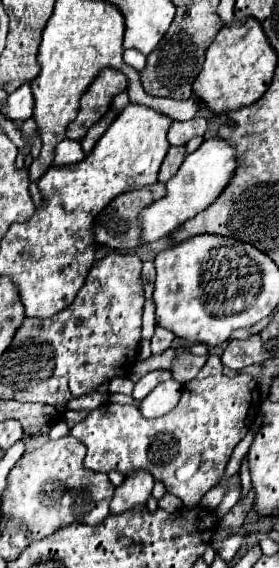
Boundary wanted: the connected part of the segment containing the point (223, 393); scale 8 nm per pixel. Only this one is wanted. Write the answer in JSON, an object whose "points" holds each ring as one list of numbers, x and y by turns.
{"points":[[210,355,206,365,200,369,200,373,190,381,190,391,182,393,180,403,170,411,170,415,158,417,158,419,146,419,140,415,140,409,136,405,118,405,118,403,104,403,92,411,88,411,86,419,72,427,70,435,82,441,88,449,84,457,84,467,100,473,120,471,122,475,130,475,134,471,148,471,152,477,160,483,164,483,166,491,180,497,184,507,194,509,198,507,202,495,216,487,220,483,224,469,228,465,228,459,234,451,234,447,242,441,248,427,252,425,252,411,258,413,260,399,258,399,258,387,254,379,246,373,238,373,234,377,228,377,222,373,224,365,218,355]]}

